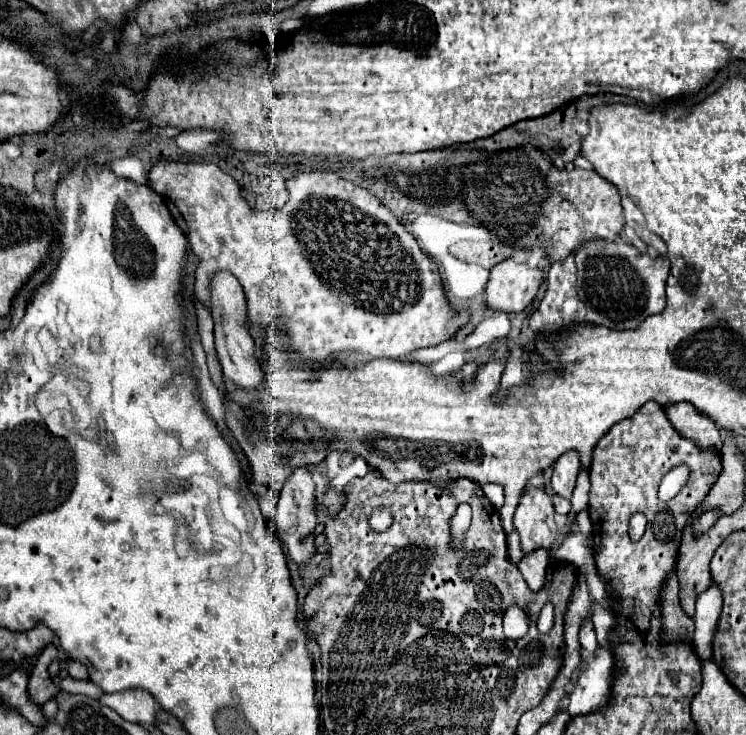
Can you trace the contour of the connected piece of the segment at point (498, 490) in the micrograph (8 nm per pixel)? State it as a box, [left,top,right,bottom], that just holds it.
[481,483,503,509]

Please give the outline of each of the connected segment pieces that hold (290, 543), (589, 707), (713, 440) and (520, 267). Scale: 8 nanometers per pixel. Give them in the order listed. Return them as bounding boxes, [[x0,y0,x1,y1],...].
[[275,465,317,563],[569,647,611,715],[665,401,721,451],[485,259,543,313]]

